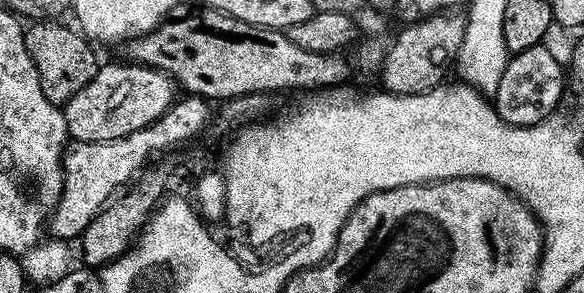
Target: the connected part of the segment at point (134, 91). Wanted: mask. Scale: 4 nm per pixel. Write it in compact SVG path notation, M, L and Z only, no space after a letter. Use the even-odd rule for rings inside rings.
M102 65L95 80L91 80L87 88L79 88L79 92L75 92L75 96L65 103L65 128L72 141L119 140L119 136L127 136L131 132L139 132L139 128L151 126L173 105L175 83L172 78L161 70L152 70L150 66L124 65Z

